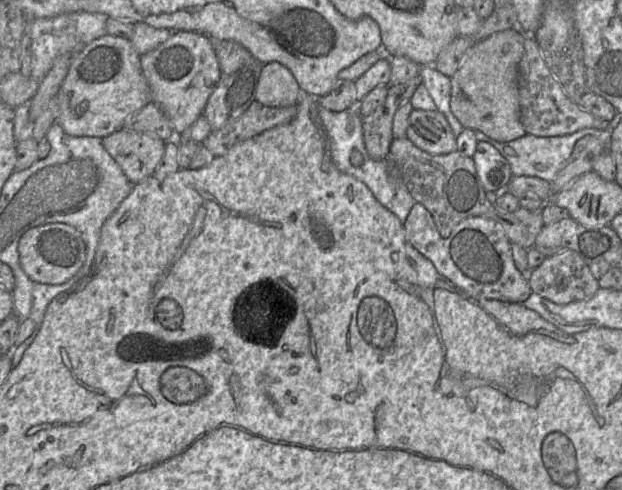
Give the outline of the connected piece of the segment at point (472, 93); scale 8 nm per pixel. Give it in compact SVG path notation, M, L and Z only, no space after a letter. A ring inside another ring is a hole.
M512 28L512 29L508 29L502 32L498 32L495 33L493 35L491 35L490 37L479 41L477 43L475 43L473 46L471 46L466 53L464 54L463 58L462 58L462 62L457 70L457 72L453 75L453 77L451 77L451 99L450 99L450 109L452 111L452 113L454 114L454 116L458 119L458 121L461 123L461 125L464 127L464 129L472 129L472 130L478 130L481 131L482 133L486 134L486 136L490 137L493 140L496 140L498 142L509 142L509 141L513 141L516 140L518 138L521 138L523 136L526 135L526 131L521 123L520 120L520 104L519 104L519 90L518 90L518 66L519 63L523 57L524 54L524 47L525 47L525 35L531 35L531 34L524 34L521 30L518 30L517 28Z

